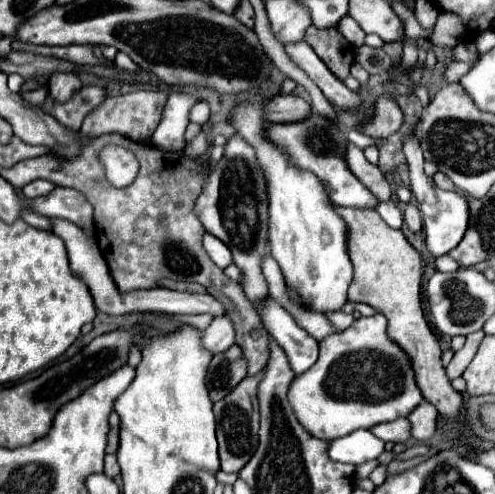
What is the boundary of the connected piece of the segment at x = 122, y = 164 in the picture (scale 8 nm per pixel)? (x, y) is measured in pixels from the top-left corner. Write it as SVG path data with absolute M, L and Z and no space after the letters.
M106 146L106 150L98 152L98 160L104 168L106 180L118 188L132 184L140 166L132 150L124 146Z

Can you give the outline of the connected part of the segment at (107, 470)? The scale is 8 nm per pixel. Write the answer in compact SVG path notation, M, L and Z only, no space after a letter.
M108 454L108 456L104 458L104 474L106 474L108 478L116 478L116 476L120 474L120 466L118 466L114 454Z

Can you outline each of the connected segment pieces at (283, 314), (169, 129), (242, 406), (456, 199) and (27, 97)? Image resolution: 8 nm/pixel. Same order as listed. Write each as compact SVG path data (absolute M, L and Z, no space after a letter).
M272 296L260 300L256 304L256 312L264 328L272 334L280 348L284 348L294 374L306 372L318 360L318 342L314 336L300 328L296 320Z
M170 92L168 94L168 102L164 106L162 112L162 120L152 136L152 142L158 144L158 148L162 150L184 150L186 146L186 126L188 126L188 116L192 106L198 102L200 98L194 94L186 94L186 92Z
M264 370L256 376L246 376L222 402L214 404L214 416L216 416L216 438L220 448L220 468L222 472L240 472L248 460L254 456L258 448L258 384L264 378Z
M414 132L404 142L404 154L406 154L406 160L408 160L408 168L410 168L410 190L416 196L416 202L418 202L418 208L420 208L420 214L422 214L422 222L424 222L426 246L434 256L444 256L446 252L450 252L452 248L458 246L458 242L462 240L462 236L468 228L468 220L470 220L468 200L460 192L440 190L434 184L434 180L424 174L424 170L422 170L424 158L422 158L422 150L420 150L420 144L418 144Z
M43 85L39 89L31 92L27 92L22 94L22 98L29 104L36 105L36 104L43 104L44 100L46 99L47 94L49 93L48 85Z

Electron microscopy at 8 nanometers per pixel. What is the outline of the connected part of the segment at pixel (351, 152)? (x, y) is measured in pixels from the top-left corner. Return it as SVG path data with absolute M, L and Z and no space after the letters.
M348 144L346 146L346 164L350 168L350 172L378 198L378 200L390 200L392 198L392 190L390 184L386 180L386 176L380 172L380 168L376 164L370 164L364 158L364 152L354 146Z

